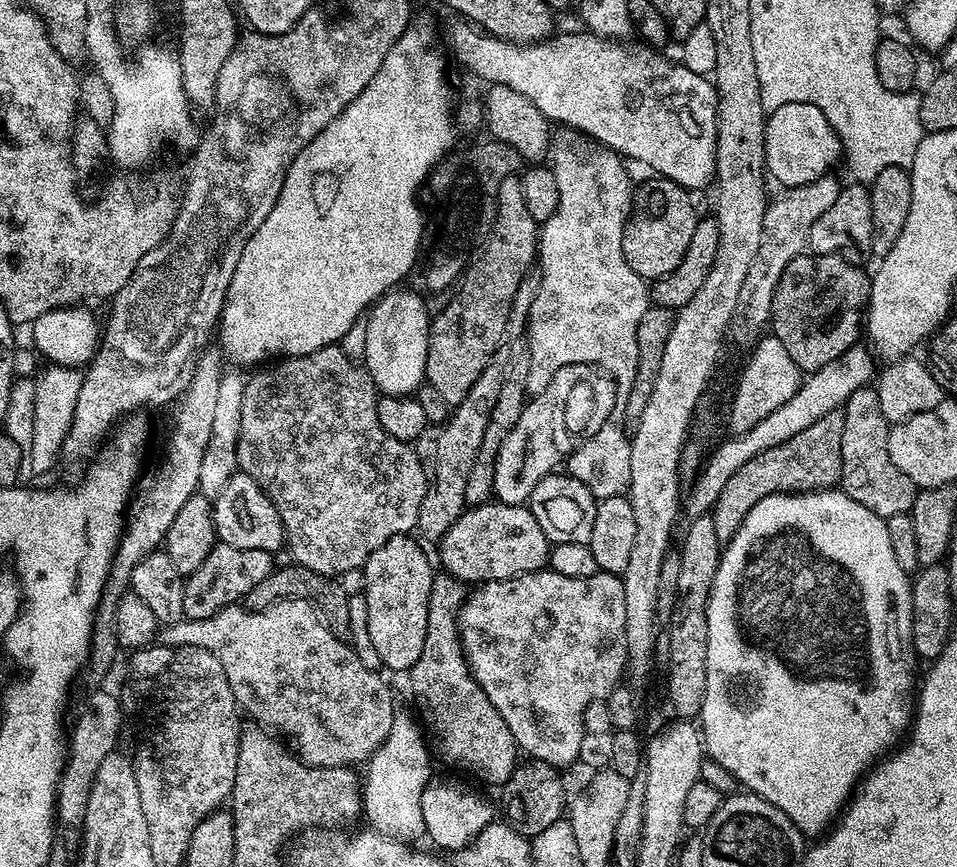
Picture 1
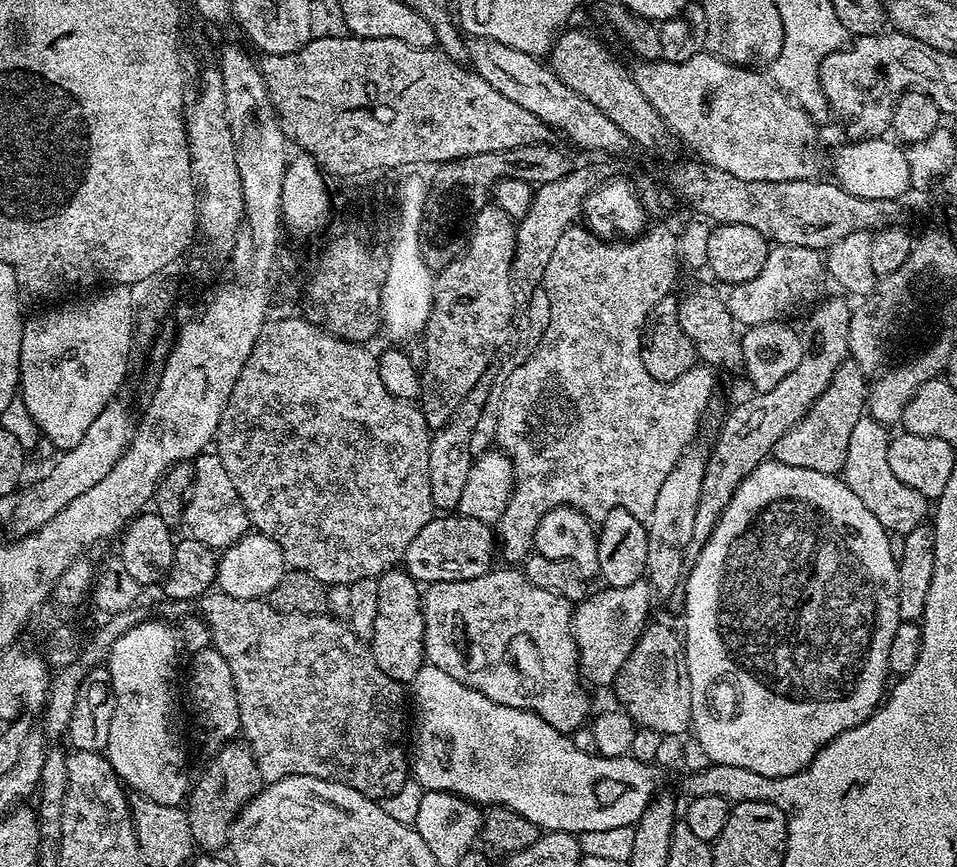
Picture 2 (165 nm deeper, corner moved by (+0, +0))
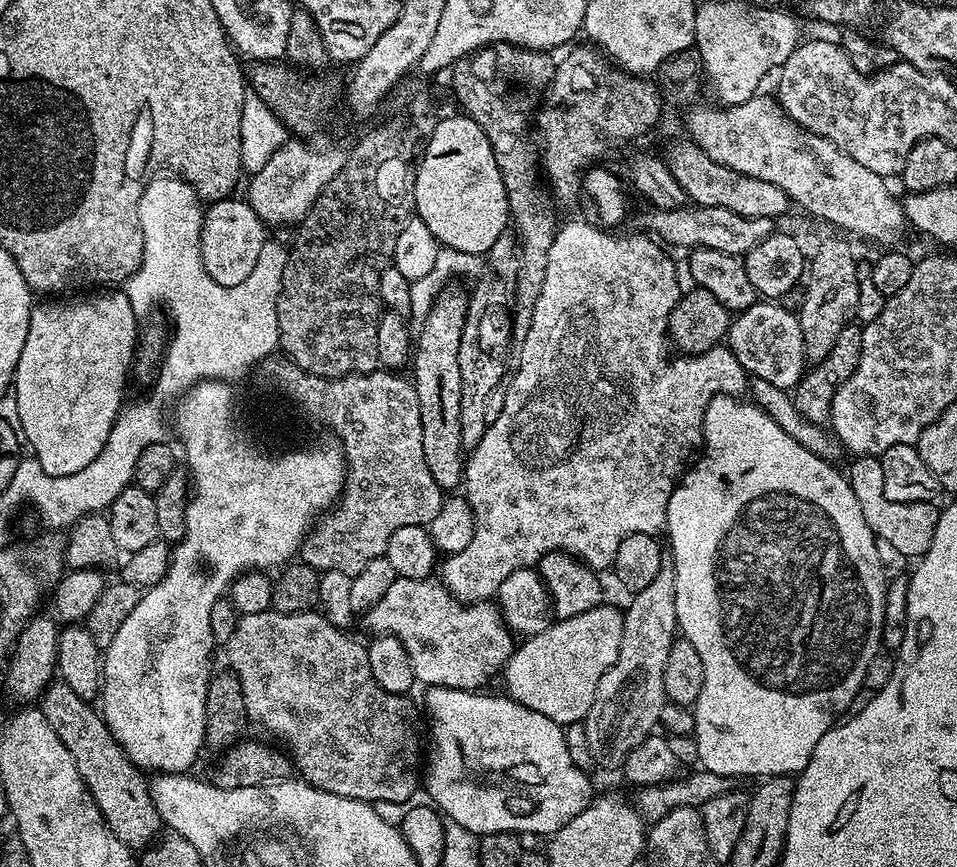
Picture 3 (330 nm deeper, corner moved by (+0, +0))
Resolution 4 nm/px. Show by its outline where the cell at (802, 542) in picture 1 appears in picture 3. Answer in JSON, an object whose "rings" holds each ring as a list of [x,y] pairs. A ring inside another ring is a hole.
{"rings":[[[716,396],[706,408],[702,451],[676,483],[666,510],[666,537],[672,547],[670,559],[674,566],[674,606],[678,632],[690,642],[690,646],[694,646],[694,650],[698,650],[698,658],[702,658],[704,681],[702,694],[698,694],[694,705],[694,739],[698,746],[698,764],[705,772],[733,778],[799,774],[810,762],[810,754],[814,754],[818,738],[822,738],[822,734],[832,729],[838,718],[843,717],[857,703],[856,695],[860,687],[865,687],[870,662],[875,656],[881,655],[880,639],[888,593],[888,584],[884,580],[885,561],[879,554],[880,544],[876,535],[870,526],[866,526],[866,518],[862,518],[858,498],[854,498],[854,490],[848,485],[847,475],[836,468],[835,463],[828,463],[818,455],[810,454],[806,446],[794,442],[794,438],[790,438],[790,434],[786,434],[786,430],[774,422],[774,418],[770,418],[758,405],[747,399]]]}

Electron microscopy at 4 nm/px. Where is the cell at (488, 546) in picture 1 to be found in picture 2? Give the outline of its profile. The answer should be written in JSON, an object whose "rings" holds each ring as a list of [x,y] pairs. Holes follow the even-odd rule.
{"rings":[[[440,514],[422,526],[414,542],[406,546],[402,568],[421,585],[427,586],[438,582],[482,578],[487,572],[493,571],[497,563],[495,560],[498,560],[498,536],[489,525],[459,514]]]}

